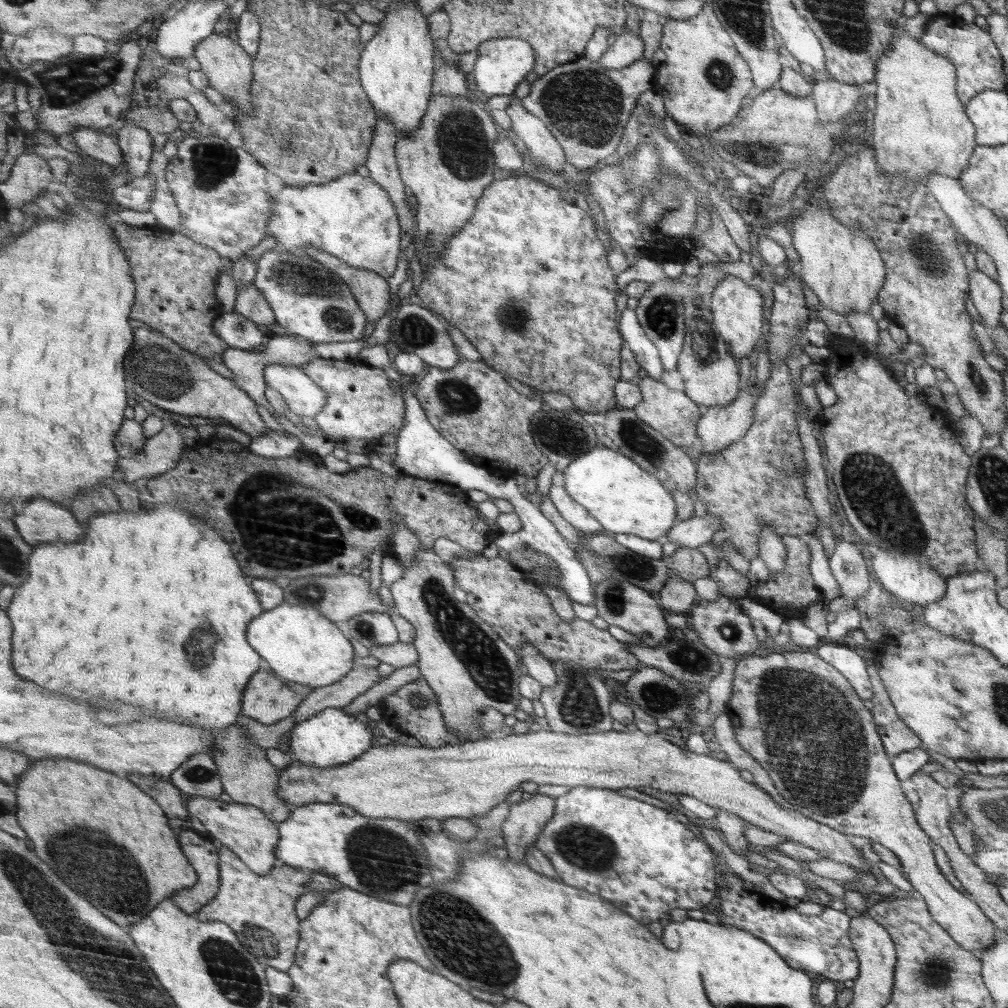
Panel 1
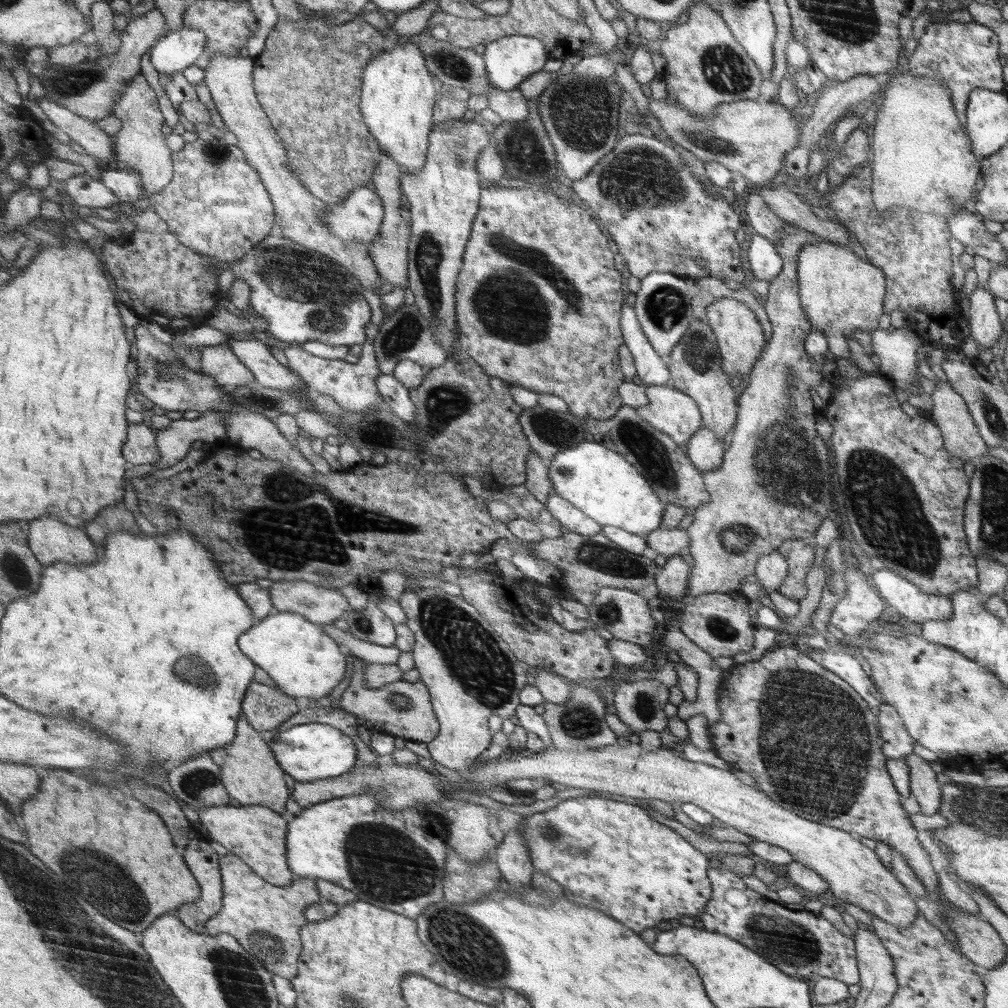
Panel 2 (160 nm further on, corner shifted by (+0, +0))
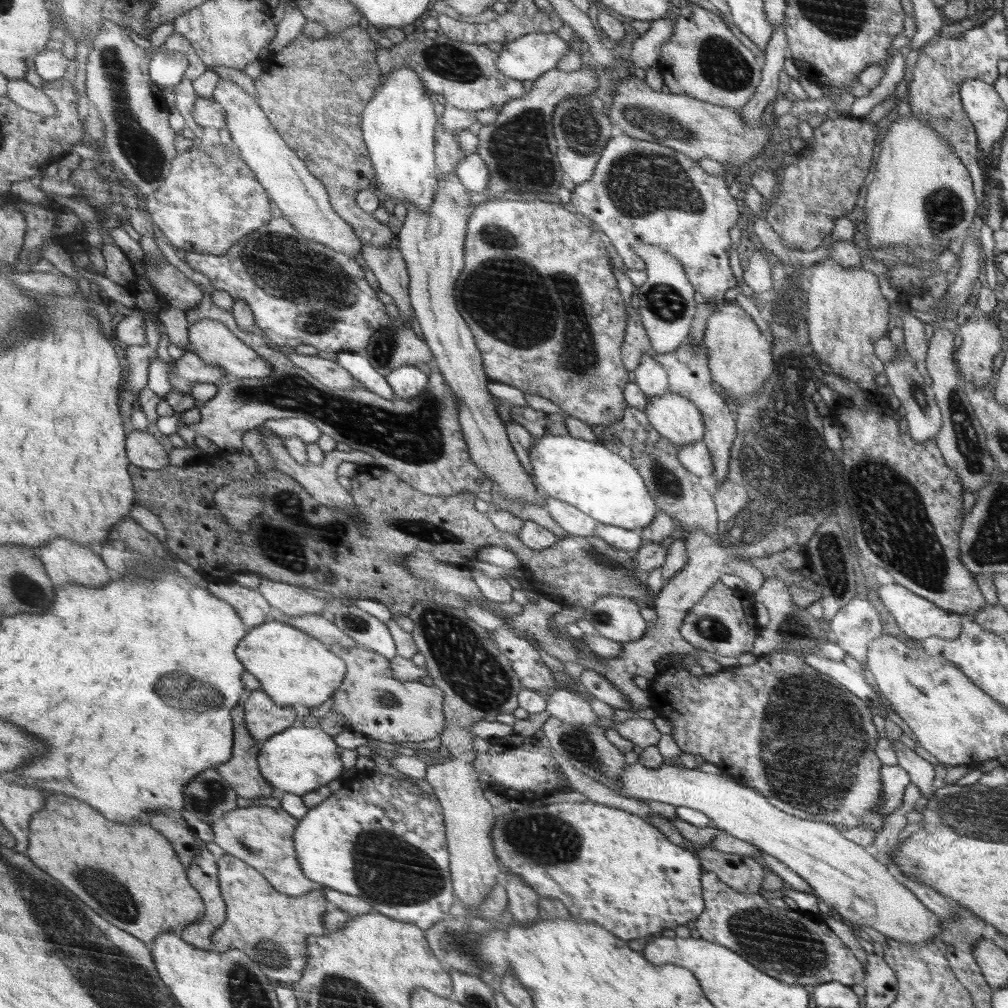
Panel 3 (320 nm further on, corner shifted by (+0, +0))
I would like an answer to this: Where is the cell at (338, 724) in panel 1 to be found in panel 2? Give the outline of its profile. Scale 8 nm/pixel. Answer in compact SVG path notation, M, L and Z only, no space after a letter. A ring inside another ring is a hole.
M324 723L299 724L278 733L270 745L280 769L295 782L312 782L317 779L340 777L356 762L356 746L349 736L334 726Z

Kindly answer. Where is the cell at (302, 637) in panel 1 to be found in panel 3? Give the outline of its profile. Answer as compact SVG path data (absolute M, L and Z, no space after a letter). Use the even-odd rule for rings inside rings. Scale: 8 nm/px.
M271 618L250 629L235 654L248 672L258 678L259 689L278 706L318 707L335 694L334 690L343 684L344 674L347 674L344 660L326 650L319 639L291 624Z

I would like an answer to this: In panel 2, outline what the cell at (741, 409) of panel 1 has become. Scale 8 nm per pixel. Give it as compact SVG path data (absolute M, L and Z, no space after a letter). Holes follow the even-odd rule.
M707 426L700 428L688 442L687 457L701 472L709 472L723 464L723 456L733 439L716 439Z

